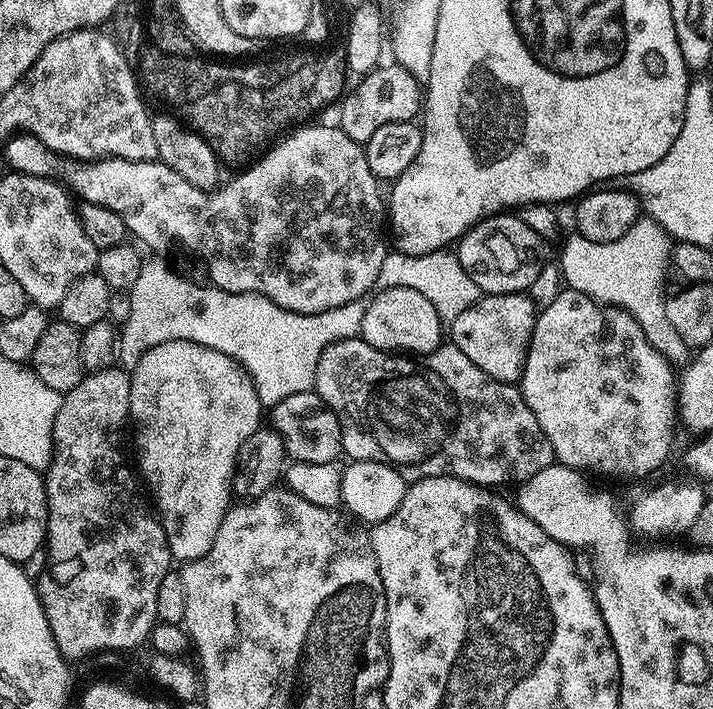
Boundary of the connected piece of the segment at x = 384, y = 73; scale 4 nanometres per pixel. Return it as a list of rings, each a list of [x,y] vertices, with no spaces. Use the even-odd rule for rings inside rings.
[[[395,62],[381,63],[369,74],[361,75],[356,89],[349,91],[339,101],[340,120],[338,126],[354,142],[364,146],[380,126],[386,123],[415,121],[422,112],[422,84],[416,76]]]

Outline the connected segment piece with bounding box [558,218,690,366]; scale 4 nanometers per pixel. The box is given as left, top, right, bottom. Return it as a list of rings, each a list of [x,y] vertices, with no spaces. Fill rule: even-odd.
[[[637,218],[634,226],[614,242],[595,244],[579,234],[566,240],[564,253],[558,257],[563,283],[603,304],[627,309],[652,345],[673,365],[683,365],[689,359],[690,349],[666,316],[664,279],[668,276],[668,264],[670,268],[673,263],[674,240],[665,228],[651,218]]]

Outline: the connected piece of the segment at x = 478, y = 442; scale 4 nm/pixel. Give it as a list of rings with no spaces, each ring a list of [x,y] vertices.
[[[353,338],[350,340],[335,340],[332,344],[322,350],[318,358],[316,367],[316,382],[314,391],[326,402],[326,406],[340,423],[342,430],[342,452],[349,461],[369,460],[370,462],[382,462],[395,466],[405,481],[415,482],[427,476],[456,476],[459,480],[468,480],[472,484],[482,484],[485,486],[500,486],[496,484],[513,484],[519,486],[525,480],[534,478],[538,470],[546,470],[554,462],[552,447],[542,430],[538,426],[538,418],[526,406],[524,395],[521,394],[516,384],[503,384],[501,380],[490,378],[462,350],[458,350],[451,342],[441,343],[439,348],[428,353],[426,358],[413,358],[408,354],[389,354],[380,349],[370,346],[363,338]]]

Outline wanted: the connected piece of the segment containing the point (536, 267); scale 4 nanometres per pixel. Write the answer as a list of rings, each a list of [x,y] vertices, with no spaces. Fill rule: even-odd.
[[[497,214],[479,220],[455,245],[456,257],[462,262],[466,274],[480,287],[481,293],[501,296],[507,292],[527,293],[545,266],[546,242],[523,218],[516,214]]]

